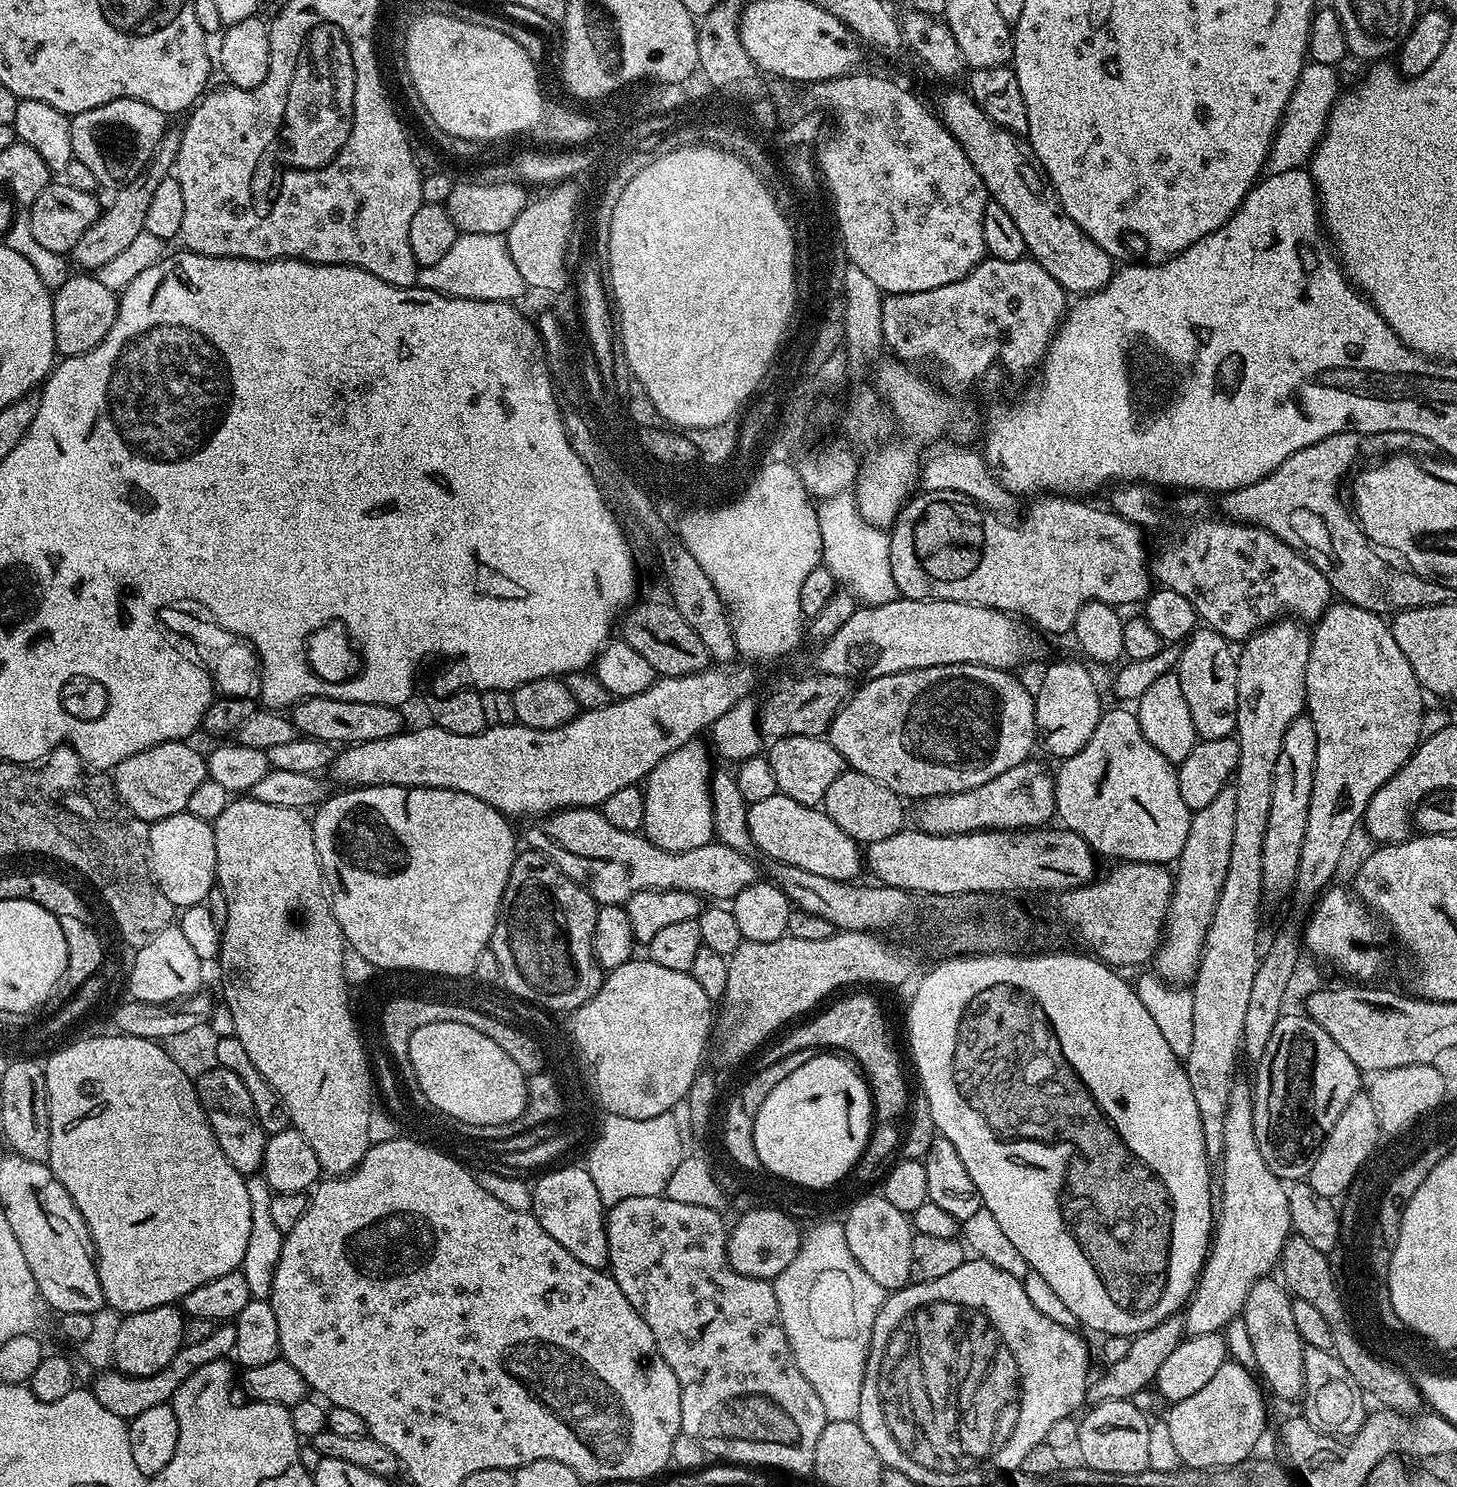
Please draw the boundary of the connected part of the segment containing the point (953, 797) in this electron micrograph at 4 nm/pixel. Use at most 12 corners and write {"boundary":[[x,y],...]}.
{"boundary":[[1029,758],[974,790],[928,796],[931,836],[1036,830],[1056,816],[1050,768]]}

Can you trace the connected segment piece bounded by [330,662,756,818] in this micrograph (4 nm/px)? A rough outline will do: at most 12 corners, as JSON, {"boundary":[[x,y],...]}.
{"boundary":[[748,662],[657,678],[550,730],[349,744],[340,786],[502,815],[602,806],[753,695]]}

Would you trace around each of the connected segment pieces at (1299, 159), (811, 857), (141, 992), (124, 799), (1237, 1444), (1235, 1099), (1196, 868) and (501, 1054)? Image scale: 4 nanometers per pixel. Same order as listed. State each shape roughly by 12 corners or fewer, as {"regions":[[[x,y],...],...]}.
{"regions":[[[1305,63],[1269,173],[1303,169],[1342,92],[1331,64]],[[749,804],[769,861],[852,882],[861,845],[819,807]],[[178,926],[135,956],[127,995],[174,1004],[201,991],[202,961]],[[162,742],[114,769],[138,818],[185,811],[208,779],[203,751]],[[1225,1362],[1166,1421],[1179,1463],[1251,1457],[1268,1416],[1261,1381]],[[1249,1085],[1222,1126],[1218,1219],[1188,1336],[1243,1313],[1285,1255],[1285,1181],[1254,1134]],[[1235,787],[1197,809],[1155,973],[1196,977],[1229,869]],[[462,1022],[410,1034],[422,1094],[478,1127],[521,1119],[518,1062]]]}

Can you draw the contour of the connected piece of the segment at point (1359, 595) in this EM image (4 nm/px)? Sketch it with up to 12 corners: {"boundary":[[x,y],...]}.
{"boundary":[[1335,432],[1223,493],[1227,519],[1270,530],[1341,601],[1414,610],[1399,572],[1336,493],[1360,452],[1432,454],[1409,432]]}

